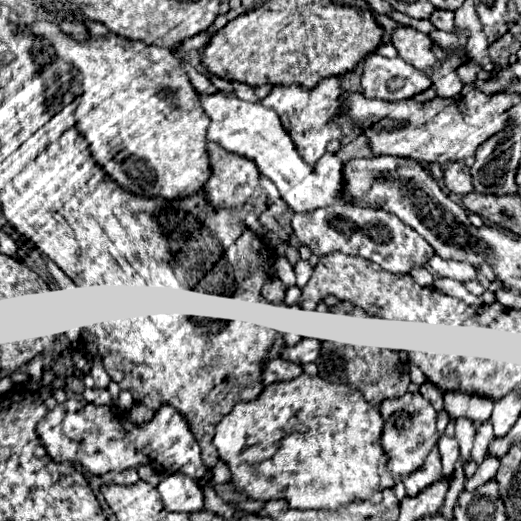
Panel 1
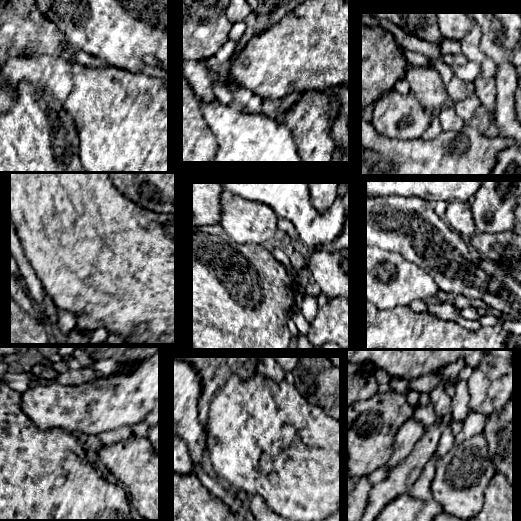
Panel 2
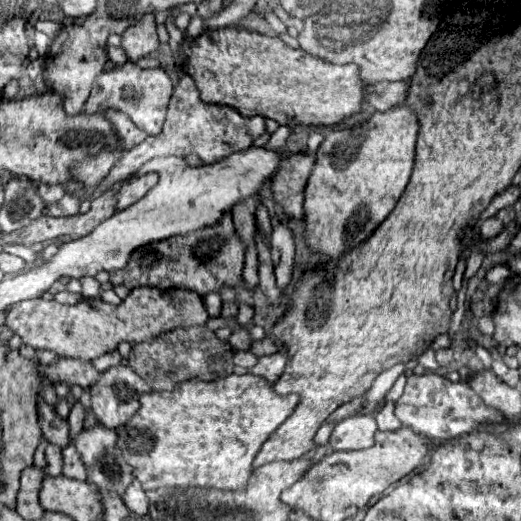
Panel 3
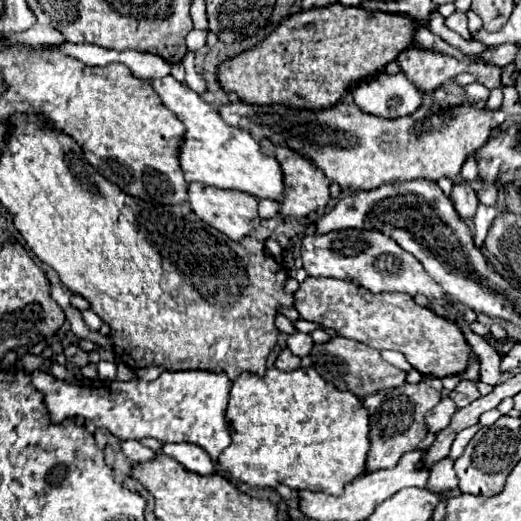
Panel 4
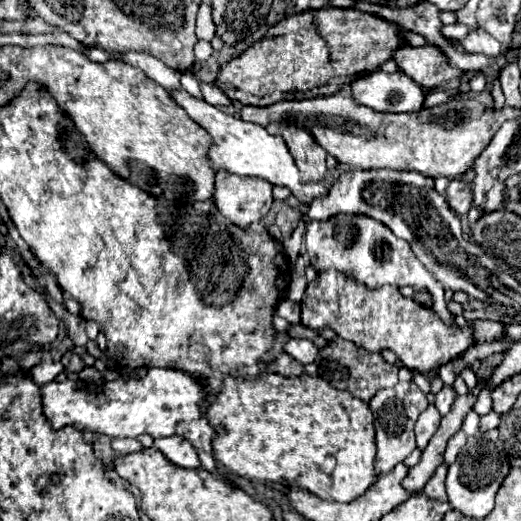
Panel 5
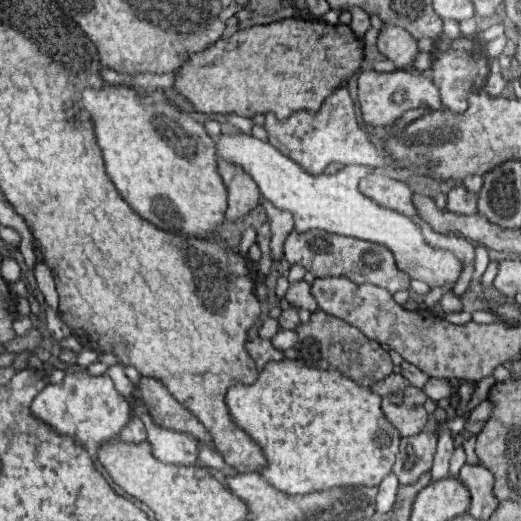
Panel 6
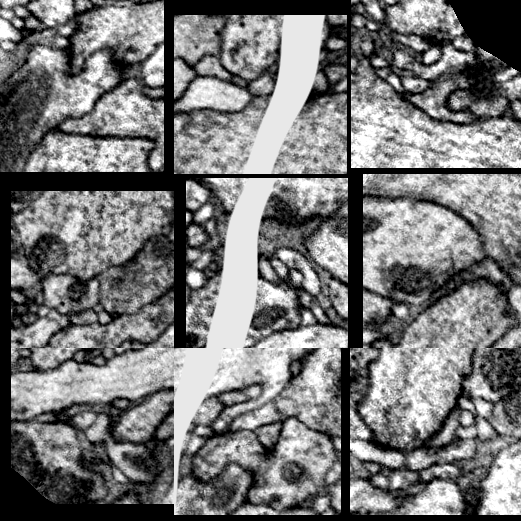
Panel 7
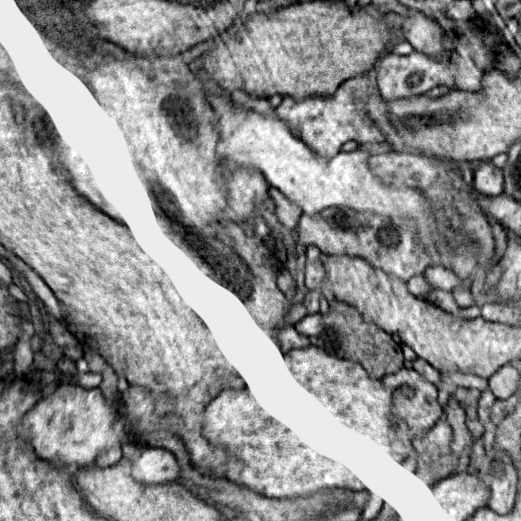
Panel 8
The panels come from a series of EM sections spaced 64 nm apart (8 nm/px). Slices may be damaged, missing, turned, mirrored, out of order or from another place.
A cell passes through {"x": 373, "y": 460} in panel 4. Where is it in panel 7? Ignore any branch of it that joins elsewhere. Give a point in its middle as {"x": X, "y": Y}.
{"x": 66, "y": 295}

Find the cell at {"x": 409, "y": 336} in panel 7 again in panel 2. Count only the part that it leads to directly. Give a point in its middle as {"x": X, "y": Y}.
{"x": 326, "y": 40}

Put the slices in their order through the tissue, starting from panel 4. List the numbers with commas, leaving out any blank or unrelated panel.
4, 5, 2, 1, 8, 6, 3, 7

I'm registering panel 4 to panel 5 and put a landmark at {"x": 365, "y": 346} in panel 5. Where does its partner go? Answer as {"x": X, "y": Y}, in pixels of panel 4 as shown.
{"x": 361, "y": 342}

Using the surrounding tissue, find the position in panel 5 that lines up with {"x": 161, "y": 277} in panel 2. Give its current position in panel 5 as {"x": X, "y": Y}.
{"x": 145, "y": 290}

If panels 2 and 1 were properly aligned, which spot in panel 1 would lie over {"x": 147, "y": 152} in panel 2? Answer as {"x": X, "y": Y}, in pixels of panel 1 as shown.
{"x": 150, "y": 115}

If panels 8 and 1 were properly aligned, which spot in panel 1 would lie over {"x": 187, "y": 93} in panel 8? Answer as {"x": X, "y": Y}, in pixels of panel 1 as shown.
{"x": 176, "y": 83}

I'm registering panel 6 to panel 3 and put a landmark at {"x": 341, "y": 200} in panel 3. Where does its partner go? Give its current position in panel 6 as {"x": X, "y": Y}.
{"x": 191, "y": 199}

